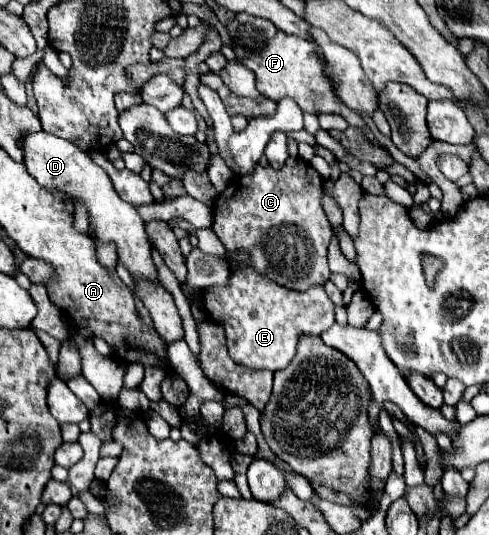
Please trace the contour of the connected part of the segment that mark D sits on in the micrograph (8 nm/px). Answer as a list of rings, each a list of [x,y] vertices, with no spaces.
[[[46,131],[24,133],[20,145],[24,149],[24,165],[28,173],[42,187],[54,187],[58,191],[64,191],[70,197],[70,201],[78,199],[88,209],[90,235],[100,243],[114,241],[118,247],[118,259],[128,267],[132,277],[146,277],[156,281],[156,267],[150,255],[150,241],[144,233],[144,221],[134,205],[118,197],[108,173],[102,167],[98,167],[86,151],[76,147],[76,143]]]

